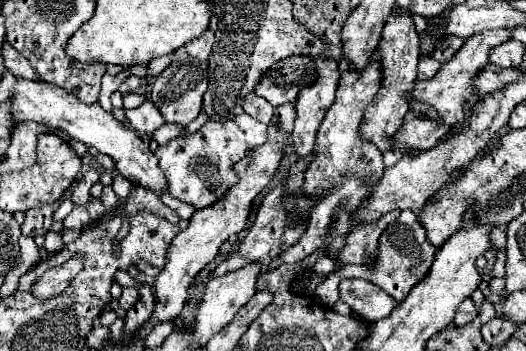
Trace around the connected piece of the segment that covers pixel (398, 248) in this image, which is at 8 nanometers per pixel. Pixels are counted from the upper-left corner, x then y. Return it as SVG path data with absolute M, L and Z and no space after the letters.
M406 209L406 211L400 213L400 217L394 223L390 223L384 229L384 233L380 237L380 245L378 245L376 265L370 271L366 267L362 267L362 265L346 265L346 267L342 267L338 273L332 273L324 283L320 283L320 287L316 289L316 299L320 303L324 303L324 306L331 308L339 300L338 283L340 283L340 279L344 279L344 277L360 277L360 279L366 279L366 281L378 285L380 289L384 289L396 301L402 301L408 295L408 291L420 279L424 279L424 275L428 275L428 271L430 271L432 263L434 263L434 257L436 257L436 247L432 247L426 241L424 227L418 223L416 213Z

